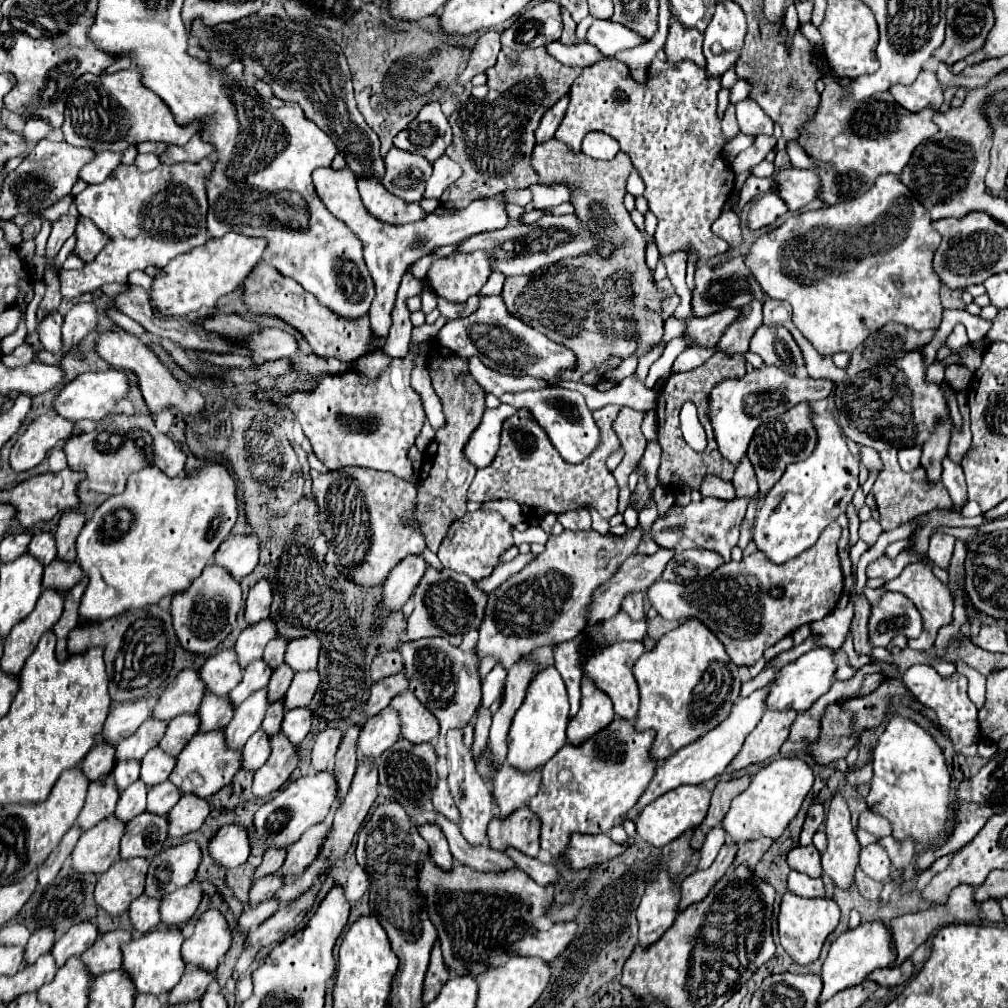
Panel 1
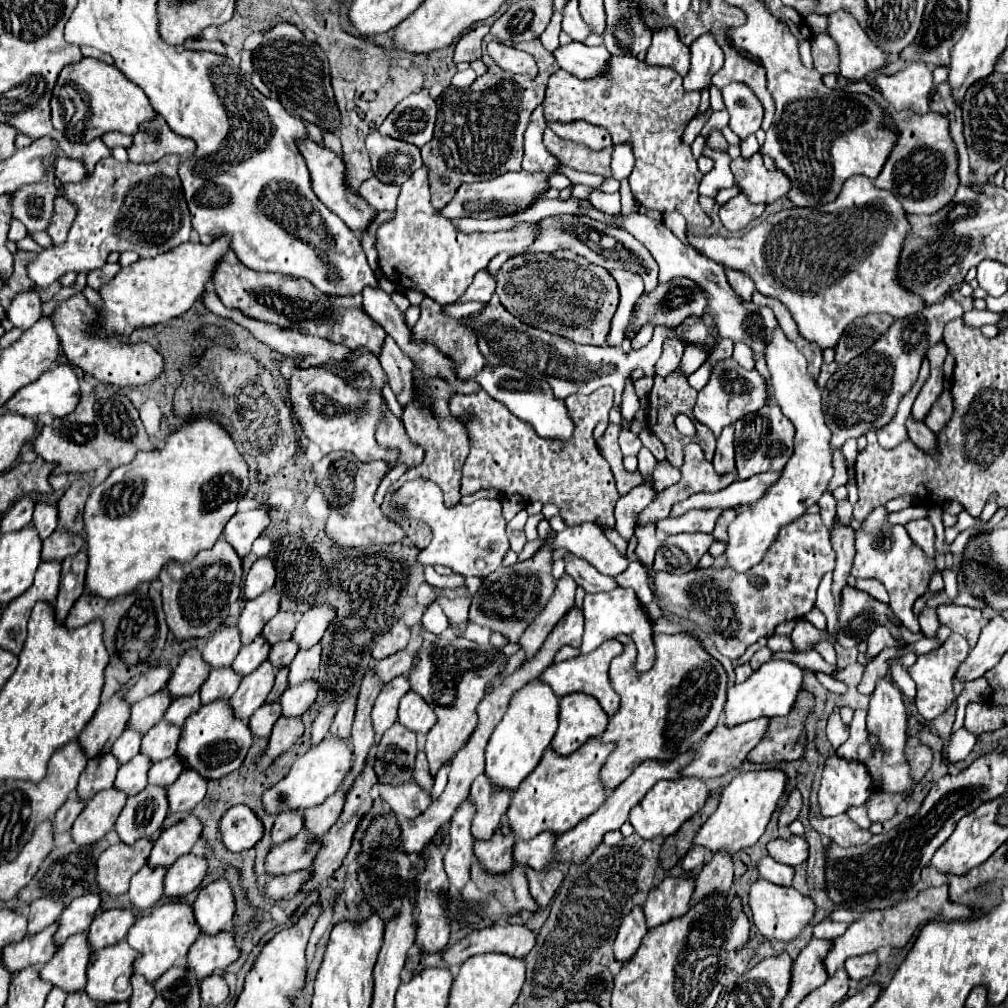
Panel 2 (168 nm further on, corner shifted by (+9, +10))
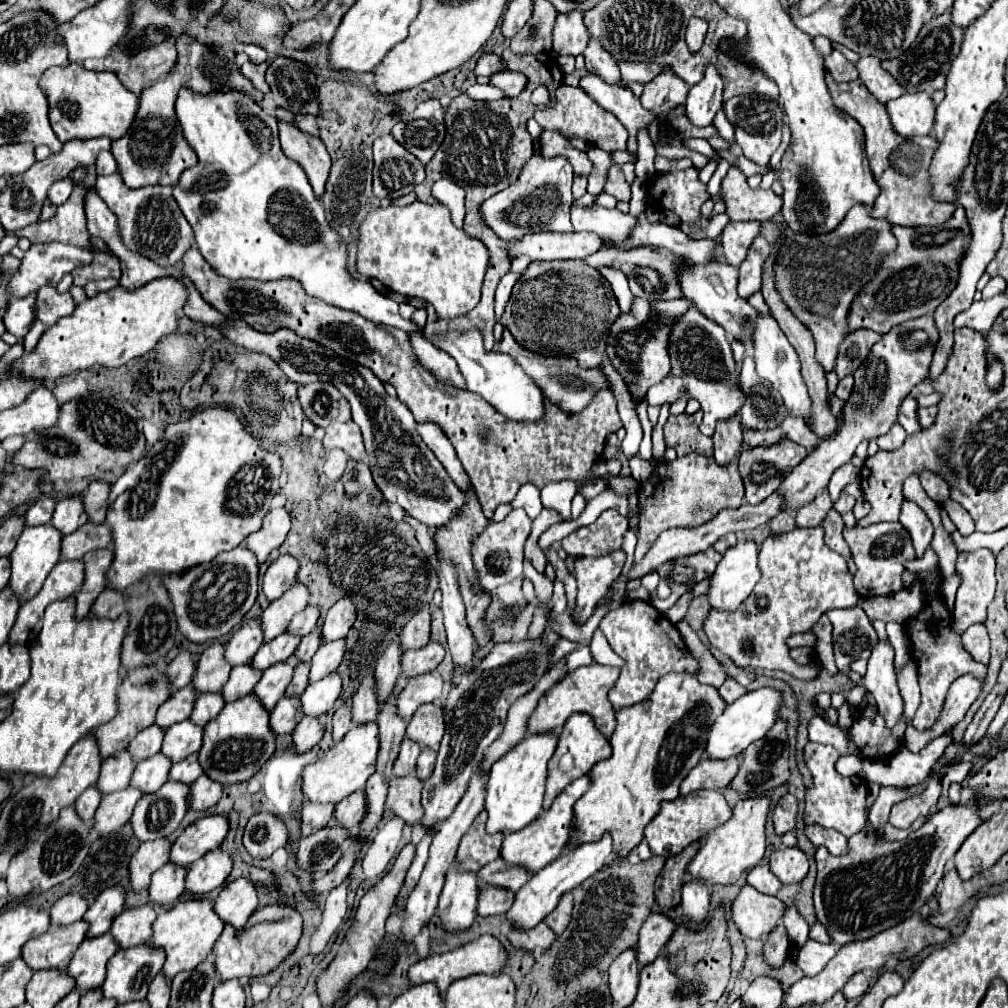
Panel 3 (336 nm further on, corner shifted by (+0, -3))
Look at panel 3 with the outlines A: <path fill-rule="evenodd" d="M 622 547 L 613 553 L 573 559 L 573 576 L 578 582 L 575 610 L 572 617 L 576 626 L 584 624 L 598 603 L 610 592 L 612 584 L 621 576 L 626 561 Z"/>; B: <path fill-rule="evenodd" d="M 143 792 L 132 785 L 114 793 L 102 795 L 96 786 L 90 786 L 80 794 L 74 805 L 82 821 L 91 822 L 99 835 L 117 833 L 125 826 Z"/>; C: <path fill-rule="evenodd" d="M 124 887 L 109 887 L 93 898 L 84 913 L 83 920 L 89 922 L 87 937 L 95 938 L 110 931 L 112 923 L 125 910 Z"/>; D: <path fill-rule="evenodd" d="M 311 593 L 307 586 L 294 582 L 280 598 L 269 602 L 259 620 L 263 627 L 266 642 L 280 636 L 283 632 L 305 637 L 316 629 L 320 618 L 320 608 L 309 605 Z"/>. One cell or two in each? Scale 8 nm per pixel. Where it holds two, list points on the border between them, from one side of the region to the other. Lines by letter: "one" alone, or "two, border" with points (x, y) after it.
A: one
B: two, border (103, 795), (95, 809), (91, 822)
C: one
D: two, border (309, 605), (306, 605), (291, 618), (286, 627), (287, 630)

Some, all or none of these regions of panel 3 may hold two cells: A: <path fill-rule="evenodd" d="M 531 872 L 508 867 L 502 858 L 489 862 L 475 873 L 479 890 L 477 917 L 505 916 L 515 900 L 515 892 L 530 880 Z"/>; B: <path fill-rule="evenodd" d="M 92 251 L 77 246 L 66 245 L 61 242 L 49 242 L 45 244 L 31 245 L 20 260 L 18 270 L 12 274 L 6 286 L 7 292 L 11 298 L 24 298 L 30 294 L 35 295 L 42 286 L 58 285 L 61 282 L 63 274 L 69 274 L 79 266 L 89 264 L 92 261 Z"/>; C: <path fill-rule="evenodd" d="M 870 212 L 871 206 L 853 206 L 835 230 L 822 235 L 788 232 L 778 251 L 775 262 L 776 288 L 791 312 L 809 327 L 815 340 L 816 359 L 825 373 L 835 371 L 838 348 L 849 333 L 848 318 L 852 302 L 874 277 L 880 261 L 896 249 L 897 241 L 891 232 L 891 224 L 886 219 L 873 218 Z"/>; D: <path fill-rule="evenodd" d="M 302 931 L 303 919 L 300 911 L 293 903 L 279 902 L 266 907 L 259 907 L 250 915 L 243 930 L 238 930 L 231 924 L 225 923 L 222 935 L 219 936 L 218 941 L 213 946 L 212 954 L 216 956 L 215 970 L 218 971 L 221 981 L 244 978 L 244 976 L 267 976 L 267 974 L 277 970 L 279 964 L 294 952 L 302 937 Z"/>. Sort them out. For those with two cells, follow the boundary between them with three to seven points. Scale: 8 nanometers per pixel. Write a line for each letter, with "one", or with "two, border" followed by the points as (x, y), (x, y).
A: two, border (479, 891), (485, 886), (493, 886), (510, 889), (514, 892)
B: one
C: one
D: one

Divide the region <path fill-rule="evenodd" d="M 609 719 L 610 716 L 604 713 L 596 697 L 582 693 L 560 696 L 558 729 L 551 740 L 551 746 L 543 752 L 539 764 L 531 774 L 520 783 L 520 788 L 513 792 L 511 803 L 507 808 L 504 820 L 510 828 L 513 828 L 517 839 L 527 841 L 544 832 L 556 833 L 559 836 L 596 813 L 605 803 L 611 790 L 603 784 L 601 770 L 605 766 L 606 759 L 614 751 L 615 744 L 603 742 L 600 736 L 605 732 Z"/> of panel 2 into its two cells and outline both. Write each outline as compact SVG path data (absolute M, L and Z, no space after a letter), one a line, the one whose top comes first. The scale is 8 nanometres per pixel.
M582 693L560 696L558 729L550 747L557 753L569 755L588 739L602 736L609 719L596 697Z
M600 736L588 739L582 747L578 747L569 755L557 753L549 746L543 752L539 764L531 774L520 783L520 788L513 792L511 803L505 816L506 824L513 828L517 839L527 841L544 832L556 833L558 836L566 833L581 821L596 813L597 809L605 803L611 790L605 787L601 780L601 770L605 766L606 759L614 751L614 742L603 742Z

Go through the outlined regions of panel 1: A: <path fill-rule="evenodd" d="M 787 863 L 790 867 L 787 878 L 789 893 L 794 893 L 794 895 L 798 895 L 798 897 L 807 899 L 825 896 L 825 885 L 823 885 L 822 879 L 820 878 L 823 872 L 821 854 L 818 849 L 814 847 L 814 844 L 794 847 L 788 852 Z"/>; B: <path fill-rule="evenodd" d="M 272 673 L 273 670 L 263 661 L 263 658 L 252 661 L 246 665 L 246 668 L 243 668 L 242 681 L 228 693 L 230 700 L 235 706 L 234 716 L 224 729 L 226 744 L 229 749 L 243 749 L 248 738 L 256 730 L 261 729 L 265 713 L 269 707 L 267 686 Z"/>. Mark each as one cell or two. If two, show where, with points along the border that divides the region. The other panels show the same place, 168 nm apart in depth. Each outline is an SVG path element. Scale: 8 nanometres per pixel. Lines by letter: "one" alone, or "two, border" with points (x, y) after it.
A: two, border (790, 870), (798, 870), (812, 877), (819, 878)
B: two, border (266, 687), (254, 690), (235, 706)

